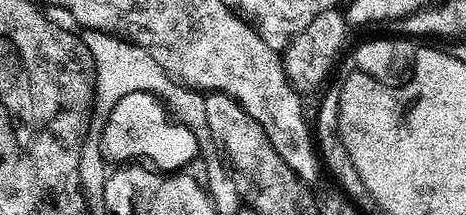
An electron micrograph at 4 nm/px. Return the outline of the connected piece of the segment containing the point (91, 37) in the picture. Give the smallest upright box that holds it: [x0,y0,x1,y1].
[80,30,206,198]

